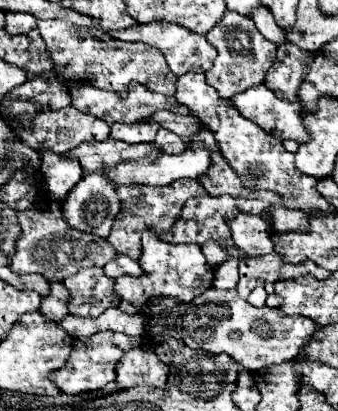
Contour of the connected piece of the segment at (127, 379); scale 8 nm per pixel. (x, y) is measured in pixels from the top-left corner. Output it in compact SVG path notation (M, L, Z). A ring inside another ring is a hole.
M114 333L116 345L124 349L124 359L116 365L116 383L118 389L130 389L138 385L164 387L168 379L168 365L158 359L158 355L142 347L138 337L128 337L122 333Z

